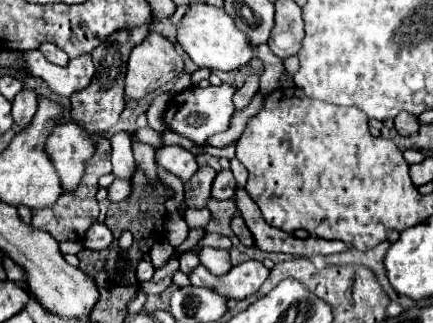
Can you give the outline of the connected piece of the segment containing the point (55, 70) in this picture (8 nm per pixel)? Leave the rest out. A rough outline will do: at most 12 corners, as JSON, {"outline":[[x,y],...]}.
{"outline":[[25,51],[29,69],[57,95],[85,89],[95,73],[93,57],[49,63]]}

